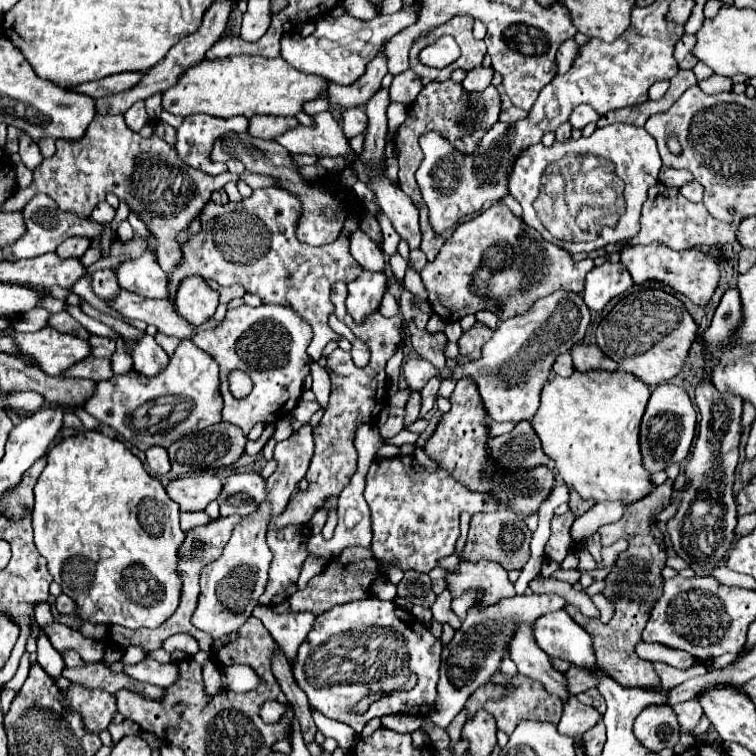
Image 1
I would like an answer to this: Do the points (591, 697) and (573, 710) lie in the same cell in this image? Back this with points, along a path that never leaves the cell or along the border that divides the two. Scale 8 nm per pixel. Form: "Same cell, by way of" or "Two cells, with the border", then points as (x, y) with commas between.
Two cells, with the border (577, 696), (577, 698), (582, 703), (585, 703), (590, 707), (594, 707), (594, 709), (597, 709), (601, 714), (603, 714)

